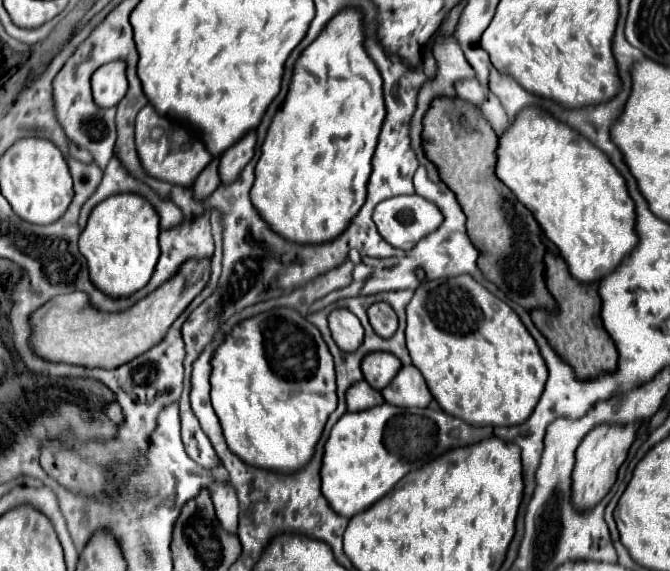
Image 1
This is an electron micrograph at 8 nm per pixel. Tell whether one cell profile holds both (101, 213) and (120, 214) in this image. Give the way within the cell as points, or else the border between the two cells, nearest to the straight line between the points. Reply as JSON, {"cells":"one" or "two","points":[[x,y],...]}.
{"cells":"one","points":[[117,223]]}

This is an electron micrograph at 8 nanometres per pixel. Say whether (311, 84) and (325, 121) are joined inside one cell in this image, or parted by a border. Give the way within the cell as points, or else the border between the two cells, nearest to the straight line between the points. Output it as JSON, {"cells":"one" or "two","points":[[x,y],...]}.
{"cells":"one","points":[[319,103]]}

